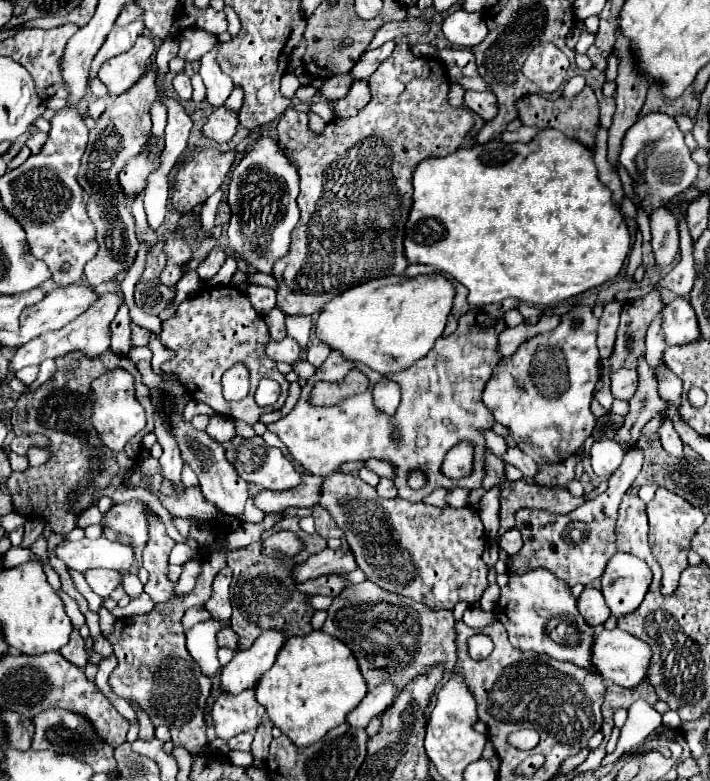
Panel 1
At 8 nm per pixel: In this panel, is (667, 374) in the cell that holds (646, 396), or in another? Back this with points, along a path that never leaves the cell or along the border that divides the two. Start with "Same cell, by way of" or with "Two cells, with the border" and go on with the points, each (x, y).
Two cells, with the border (656, 376), (656, 379), (658, 381), (657, 389), (660, 398), (669, 403), (669, 405)

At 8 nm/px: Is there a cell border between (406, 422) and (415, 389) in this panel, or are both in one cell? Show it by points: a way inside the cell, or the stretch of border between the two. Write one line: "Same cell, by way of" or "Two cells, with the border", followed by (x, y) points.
Same cell, by way of (408, 405)

